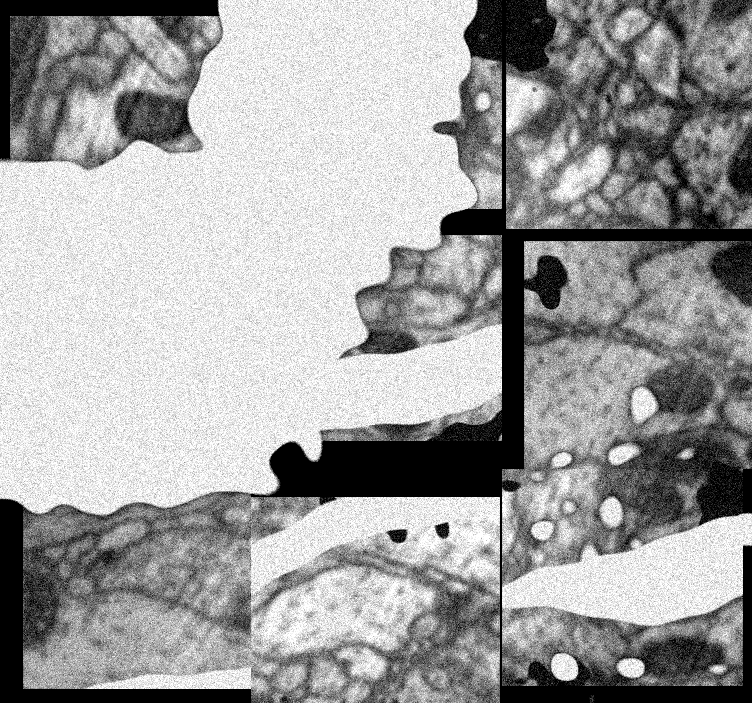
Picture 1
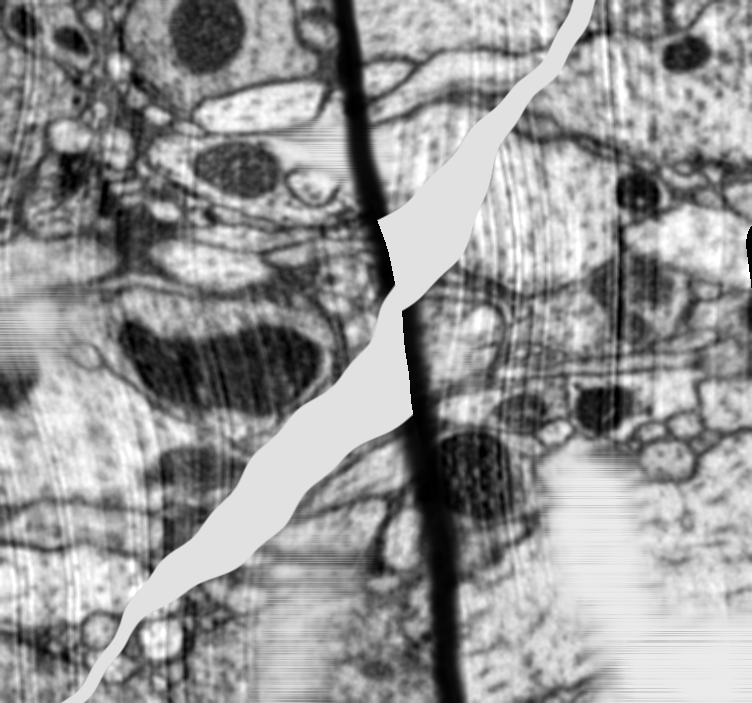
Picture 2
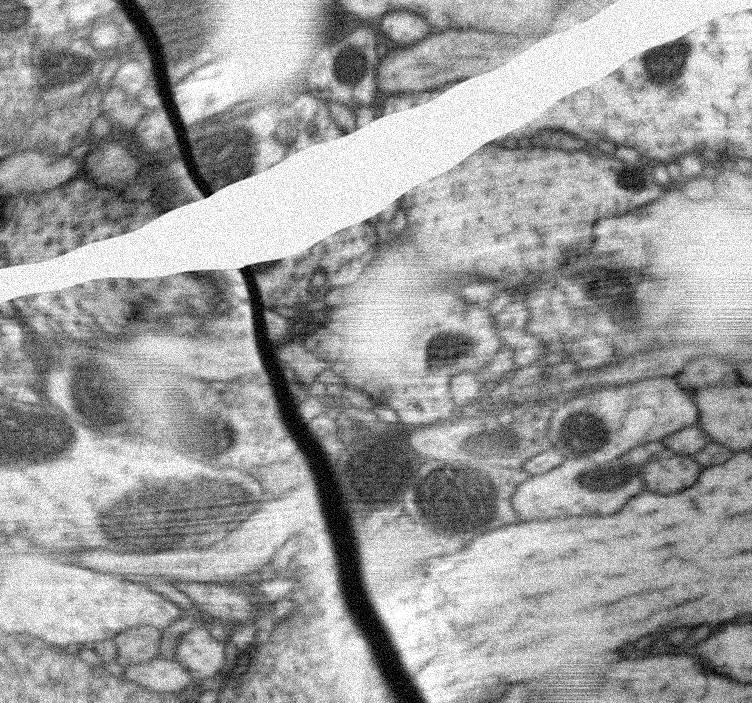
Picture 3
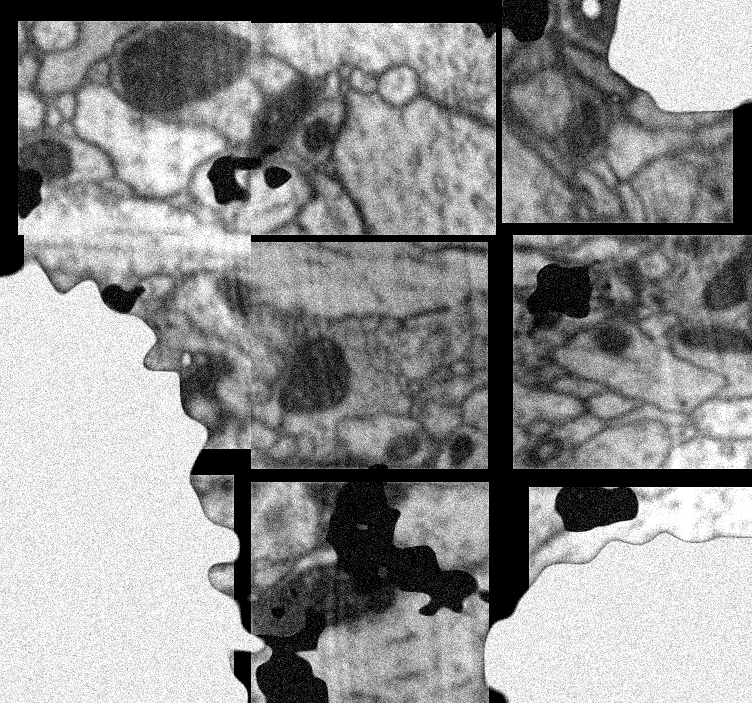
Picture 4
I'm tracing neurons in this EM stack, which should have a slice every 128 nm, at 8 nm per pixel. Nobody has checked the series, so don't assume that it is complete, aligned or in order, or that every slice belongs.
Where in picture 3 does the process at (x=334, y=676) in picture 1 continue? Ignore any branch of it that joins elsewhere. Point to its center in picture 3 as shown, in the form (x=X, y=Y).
(x=142, y=644)

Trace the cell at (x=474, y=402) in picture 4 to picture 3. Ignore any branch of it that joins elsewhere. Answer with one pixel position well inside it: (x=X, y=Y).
(x=603, y=426)

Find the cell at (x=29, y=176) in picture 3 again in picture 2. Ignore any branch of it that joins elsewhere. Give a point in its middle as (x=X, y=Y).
(x=72, y=137)

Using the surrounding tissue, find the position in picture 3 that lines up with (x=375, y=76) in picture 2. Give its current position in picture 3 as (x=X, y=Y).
(x=410, y=30)

